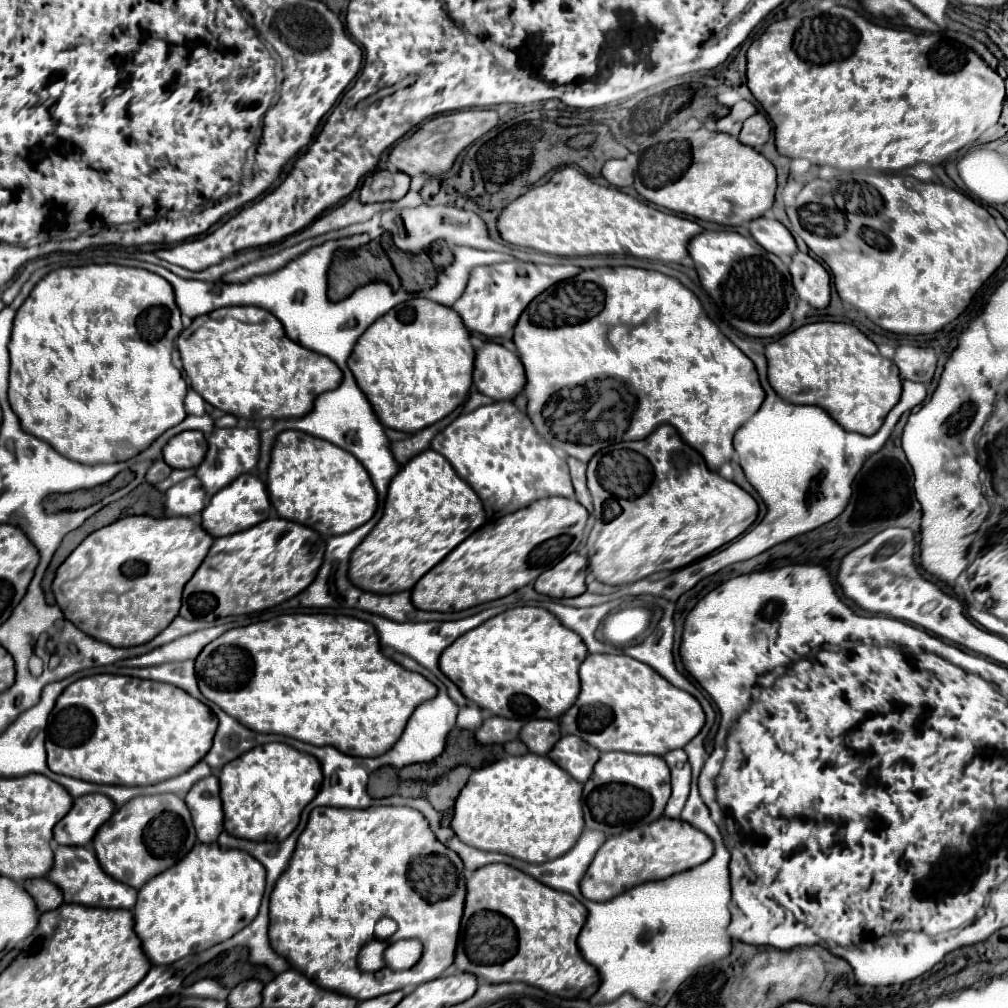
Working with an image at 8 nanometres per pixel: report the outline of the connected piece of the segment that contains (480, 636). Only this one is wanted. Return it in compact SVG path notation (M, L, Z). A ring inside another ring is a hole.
M515 607L449 645L441 657L441 671L469 701L497 717L557 719L577 701L577 671L585 657L587 647L581 637L563 627L547 609Z

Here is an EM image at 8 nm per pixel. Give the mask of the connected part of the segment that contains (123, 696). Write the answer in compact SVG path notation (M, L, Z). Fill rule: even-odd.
M91 675L71 683L57 699L47 727L47 765L53 773L105 785L141 787L177 777L199 763L217 729L215 715L185 691L159 681L139 681L121 675Z

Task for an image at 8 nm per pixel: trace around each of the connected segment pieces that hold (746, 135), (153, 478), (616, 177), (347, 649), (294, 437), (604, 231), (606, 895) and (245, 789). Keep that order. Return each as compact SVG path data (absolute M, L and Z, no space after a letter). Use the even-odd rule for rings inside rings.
M755 113L753 117L749 117L745 123L743 123L743 129L739 133L739 141L743 145L751 145L755 149L763 147L767 143L771 135L771 125L769 121L765 119L765 115L761 113Z
M159 459L159 461L155 461L155 463L149 467L149 471L147 471L147 475L145 475L145 481L151 483L151 485L155 485L155 483L163 481L169 473L171 473L171 467L169 467L163 459Z
M625 159L607 161L601 169L601 175L609 181L609 185L615 185L615 187L633 185L633 169L629 167L629 163Z
M323 613L279 615L269 621L259 621L253 625L247 625L247 627L229 629L227 633L223 633L215 641L211 641L211 645L203 647L203 653L199 653L199 657L195 659L195 673L197 673L199 691L203 693L203 697L213 701L215 705L219 705L225 713L231 713L231 717L239 717L239 721L243 721L243 725L247 725L247 729L255 729L255 733L287 735L287 737L293 737L293 739L299 739L299 741L305 741L311 745L319 745L319 747L331 745L331 747L339 749L341 753L353 755L353 757L379 757L385 751L389 751L395 745L395 741L401 737L405 723L411 717L413 709L417 705L421 705L423 701L433 699L437 695L437 687L433 683L429 683L423 675L405 671L401 665L397 665L395 661L387 659L381 653L379 639L377 639L373 625L353 619L353 617L345 617L345 615L323 615Z
M281 431L277 435L265 485L279 517L307 525L321 537L349 533L367 523L377 509L377 493L363 465L337 445L303 431Z
M563 167L553 173L553 177L543 185L533 185L529 191L515 201L511 201L501 215L497 217L497 231L503 241L535 249L549 255L559 257L573 257L573 255L617 255L617 253L631 253L639 259L653 259L653 261L667 261L679 265L691 265L691 257L687 253L687 243L691 237L699 235L703 229L691 219L663 213L641 199L621 193L615 187L603 187L593 183L583 171L575 167Z
M661 817L651 825L641 825L639 829L627 829L627 833L607 837L583 875L579 887L583 897L591 901L609 901L611 897L625 893L639 883L665 879L669 875L693 869L705 863L711 855L713 843L705 833L681 819Z
M269 743L227 763L219 775L225 831L249 841L285 841L299 823L303 807L315 797L323 773L319 761L283 743Z

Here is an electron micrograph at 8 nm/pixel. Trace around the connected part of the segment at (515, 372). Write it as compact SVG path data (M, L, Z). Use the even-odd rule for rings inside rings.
M485 341L483 347L475 349L473 385L495 401L513 399L525 387L525 369L519 357L501 343Z

